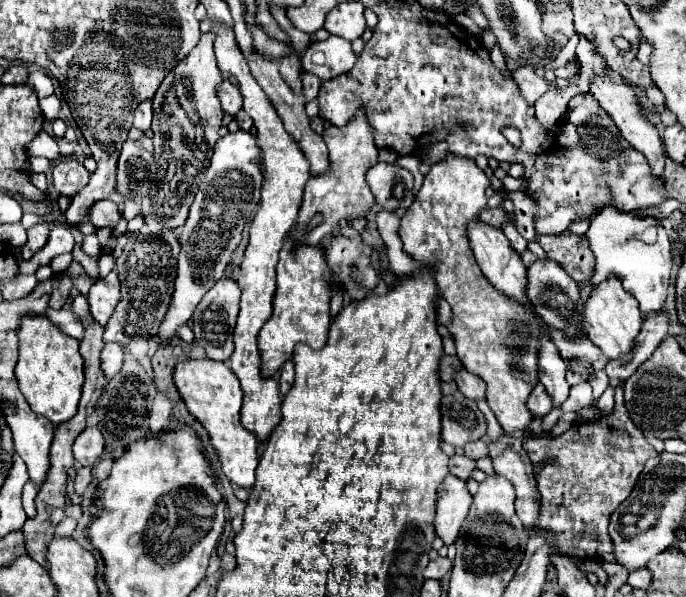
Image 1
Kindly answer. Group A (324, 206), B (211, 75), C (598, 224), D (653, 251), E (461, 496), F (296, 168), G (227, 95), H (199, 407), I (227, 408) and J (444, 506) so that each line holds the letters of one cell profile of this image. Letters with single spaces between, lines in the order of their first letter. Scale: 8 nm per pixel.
A
B
C D
E J
F
G
H I

